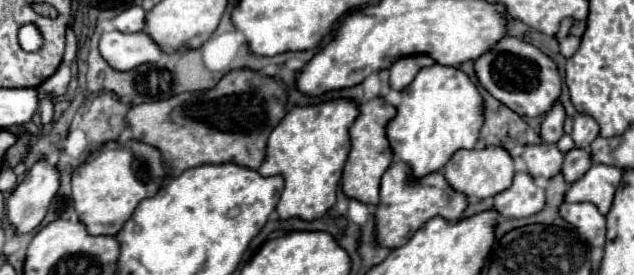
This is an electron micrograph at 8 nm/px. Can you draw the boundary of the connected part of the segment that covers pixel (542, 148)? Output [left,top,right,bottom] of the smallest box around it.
[521,145,563,179]

